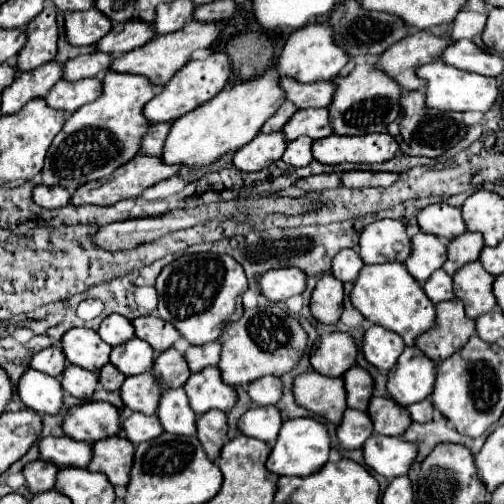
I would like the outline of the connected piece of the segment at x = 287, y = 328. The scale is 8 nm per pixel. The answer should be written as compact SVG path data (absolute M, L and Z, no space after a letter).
M268 304L262 308L250 308L238 322L230 322L228 328L224 328L224 336L220 336L220 342L222 356L218 368L222 380L230 386L240 386L268 374L282 376L290 372L306 350L308 334L296 316L286 314L286 310L276 304Z

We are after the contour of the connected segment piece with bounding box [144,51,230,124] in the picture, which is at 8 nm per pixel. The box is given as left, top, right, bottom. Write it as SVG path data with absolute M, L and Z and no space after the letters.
M215 51L212 56L208 56L206 60L194 60L188 62L180 68L180 72L176 72L172 76L172 80L168 84L164 84L164 88L144 106L144 116L148 118L148 122L152 120L152 124L158 122L174 122L180 116L196 110L198 106L202 106L204 102L212 100L228 82L230 76L230 58L228 54L221 51Z

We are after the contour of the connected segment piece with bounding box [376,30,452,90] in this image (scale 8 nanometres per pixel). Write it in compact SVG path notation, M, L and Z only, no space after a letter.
M420 30L382 52L376 68L388 74L402 90L422 90L424 80L416 76L416 68L438 60L448 44L452 44L450 38L440 38Z

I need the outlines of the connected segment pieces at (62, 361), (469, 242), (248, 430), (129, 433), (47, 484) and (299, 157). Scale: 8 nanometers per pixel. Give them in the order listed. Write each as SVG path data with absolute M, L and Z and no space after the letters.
M50 346L46 350L40 350L34 358L32 358L32 368L40 370L48 376L60 376L66 368L66 358L64 352L58 346Z
M466 232L464 236L458 236L448 244L448 260L444 264L444 270L454 276L456 270L460 270L464 264L478 260L482 248L484 238L480 236L480 232Z
M262 406L262 408L250 408L238 422L238 428L242 434L264 440L274 444L278 438L278 432L282 428L282 414L276 406Z
M138 412L130 414L130 418L124 420L122 428L126 432L126 438L132 440L134 444L154 440L156 436L160 436L164 432L158 416L146 416L146 414L138 414Z
M34 460L24 466L24 476L26 476L26 486L30 488L32 494L38 492L48 492L56 486L56 474L60 468L56 464L48 464L44 460Z
M300 136L292 142L288 142L288 148L282 156L282 160L286 164L292 164L292 166L306 166L314 160L312 156L312 140L308 140L308 136Z

